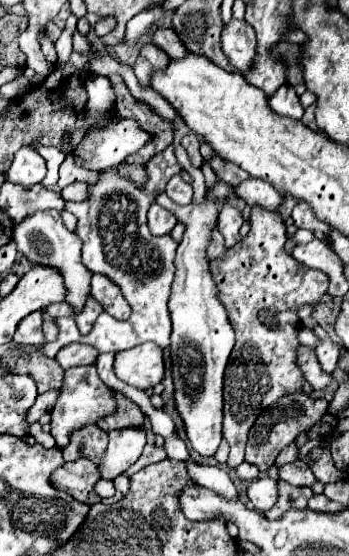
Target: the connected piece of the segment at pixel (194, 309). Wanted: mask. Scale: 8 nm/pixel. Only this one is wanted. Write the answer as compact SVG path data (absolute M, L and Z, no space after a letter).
M215 181L211 189L207 189L205 199L201 205L181 206L169 199L165 192L157 197L157 203L172 212L183 225L185 233L183 239L177 247L177 259L175 259L175 279L171 287L171 299L169 299L169 311L171 311L171 321L173 321L173 333L171 333L171 365L173 365L173 383L175 383L175 407L179 417L183 419L187 439L191 447L201 453L201 455L215 455L219 443L221 443L221 421L223 421L223 373L227 359L231 355L231 349L235 345L235 333L227 315L225 305L219 299L217 293L217 283L211 275L209 269L209 259L207 259L207 247L211 243L213 229L217 225L217 215L219 215L219 205L229 197L233 187L225 181Z

